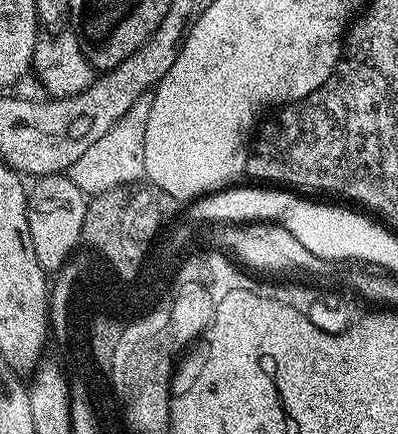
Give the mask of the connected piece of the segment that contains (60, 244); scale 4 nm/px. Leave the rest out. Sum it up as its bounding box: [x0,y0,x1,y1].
[28,173,88,272]

